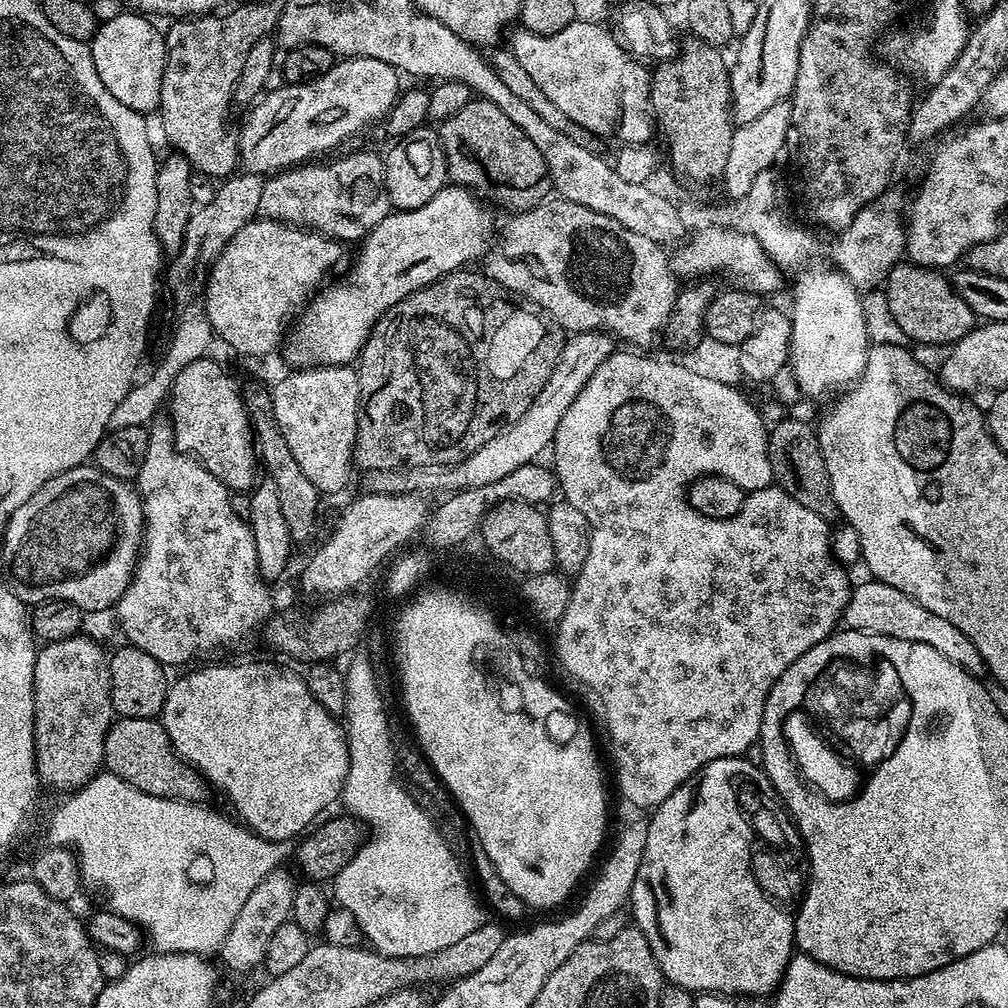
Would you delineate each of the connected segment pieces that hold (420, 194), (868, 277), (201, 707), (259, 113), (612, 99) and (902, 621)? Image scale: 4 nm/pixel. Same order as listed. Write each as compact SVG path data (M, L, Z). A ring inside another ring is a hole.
M425 126L414 130L414 134L399 137L393 143L396 145L384 156L386 190L397 209L426 206L426 202L430 202L430 198L449 183L444 143L440 141L439 131L432 129L431 132L430 128Z
M889 190L866 205L850 226L839 229L837 236L840 237L832 244L830 260L842 275L850 278L855 288L879 289L887 281L889 270L901 263L906 252L906 220L902 215L905 208L906 200L895 190Z
M212 664L209 668L200 668L197 672L188 672L185 676L180 676L171 681L168 686L168 693L166 694L166 698L164 699L164 711L162 713L162 723L164 729L166 730L166 734L170 738L170 742L174 746L174 750L180 755L181 760L184 761L185 764L188 765L189 768L195 770L213 789L216 788L220 792L225 792L228 795L228 800L232 803L232 808L237 812L240 817L238 817L239 823L243 825L243 827L253 831L257 836L261 836L261 838L272 841L291 841L296 836L299 837L301 833L305 830L311 829L313 825L317 823L321 819L320 812L324 812L328 807L331 806L332 803L339 801L341 799L341 792L343 790L344 783L347 781L347 768L348 768L348 746L347 746L347 738L345 736L345 729L342 727L341 721L339 719L334 718L334 716L326 711L322 705L319 704L314 698L314 695L307 688L307 682L303 675L298 674L295 676L294 673L291 672L288 668L279 668L276 664Z
M350 56L337 59L331 70L317 80L311 80L309 84L284 84L272 93L269 91L261 95L260 99L251 105L244 129L239 129L238 132L239 167L245 172L275 174L319 157L316 156L319 152L328 152L331 148L338 147L343 140L350 139L367 124L372 124L375 120L383 121L387 117L388 111L392 109L402 91L400 80L402 81L401 73L386 62L378 62L378 58Z
M577 20L566 26L565 30L560 30L556 34L544 36L536 35L532 31L526 31L523 28L515 29L512 33L510 46L512 54L523 72L532 80L533 84L546 96L547 100L564 116L576 125L594 133L594 134L612 134L620 140L619 143L635 146L638 144L648 144L651 136L656 132L655 113L652 111L652 88L651 73L646 70L647 65L639 61L635 56L630 55L623 46L616 40L611 31L602 24L586 23L586 21Z
M868 578L865 584L857 583L851 589L842 624L844 628L853 628L859 632L902 638L906 642L922 642L922 646L938 650L942 658L950 658L954 666L962 666L962 670L971 676L980 678L985 675L984 659L982 654L978 654L978 646L974 646L974 642L970 642L970 638L958 630L958 626L946 622L946 618L926 610L926 606L914 602L914 598L902 594L902 590L894 590L894 586L886 586L886 582L881 580Z

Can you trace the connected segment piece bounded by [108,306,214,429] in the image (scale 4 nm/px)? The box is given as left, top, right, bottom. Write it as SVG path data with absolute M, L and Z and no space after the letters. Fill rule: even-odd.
M185 307L180 314L180 321L177 322L176 329L172 332L172 341L169 342L168 349L164 352L164 361L145 380L143 377L139 382L133 384L131 390L126 394L126 398L122 398L122 402L118 402L114 414L110 414L109 429L151 425L152 421L157 419L159 412L156 411L159 408L161 411L165 407L168 397L171 396L172 387L178 374L182 374L182 370L186 370L186 366L190 366L190 362L198 362L209 355L208 347L211 346L212 340L214 341L214 333L203 307Z

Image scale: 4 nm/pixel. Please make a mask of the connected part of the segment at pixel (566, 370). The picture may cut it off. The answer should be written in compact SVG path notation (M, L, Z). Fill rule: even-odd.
M602 331L577 332L569 335L564 341L564 349L560 351L560 357L550 374L550 378L546 378L546 386L538 392L538 398L530 404L530 410L526 410L526 414L522 414L522 418L518 418L518 422L514 422L504 431L499 432L490 442L486 442L486 446L482 446L464 460L459 460L457 464L437 466L435 468L393 470L383 478L377 479L380 481L374 485L375 491L387 494L425 494L424 492L453 494L466 488L477 488L478 486L493 484L502 478L506 478L506 474L518 470L518 466L526 466L533 463L537 458L540 458L543 452L547 453L551 449L552 439L556 437L556 431L558 430L558 422L562 422L562 418L566 418L566 410L570 410L574 398L578 398L582 386L586 386L586 382L592 377L594 370L598 370L598 366L602 366L602 362L612 355L614 351L612 343L614 343L613 337L609 333Z

